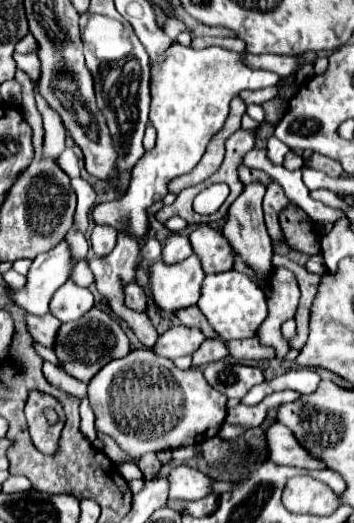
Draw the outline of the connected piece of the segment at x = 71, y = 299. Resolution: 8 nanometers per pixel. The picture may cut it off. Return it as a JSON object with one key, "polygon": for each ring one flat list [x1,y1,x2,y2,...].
{"polygon":[[68,279,68,283,64,283,50,301,50,313,58,317,62,323,80,319,92,307,94,307,94,295,88,289,74,285,72,279]]}

